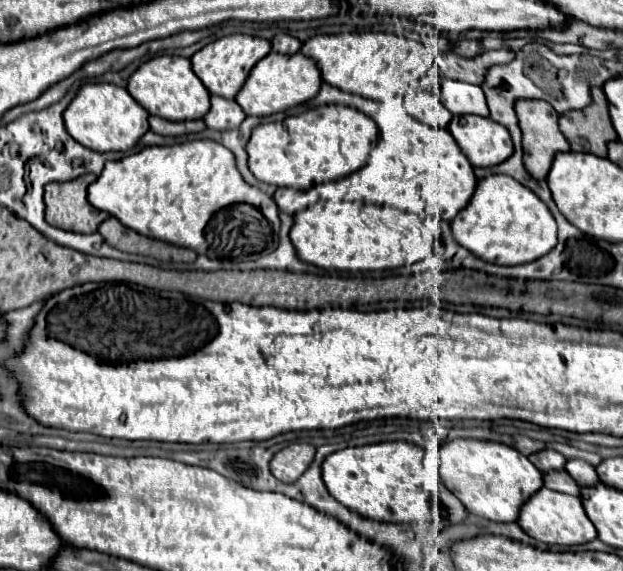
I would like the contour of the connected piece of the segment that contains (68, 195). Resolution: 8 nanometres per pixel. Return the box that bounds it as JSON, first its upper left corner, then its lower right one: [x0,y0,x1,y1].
[44,175,110,233]

